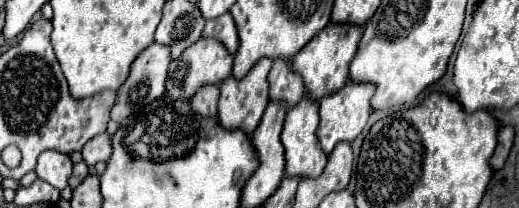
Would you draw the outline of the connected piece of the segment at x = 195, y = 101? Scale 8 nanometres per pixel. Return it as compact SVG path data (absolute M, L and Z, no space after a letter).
M206 84L198 88L198 92L190 100L192 108L202 114L202 116L212 116L216 118L216 104L218 104L218 86Z

